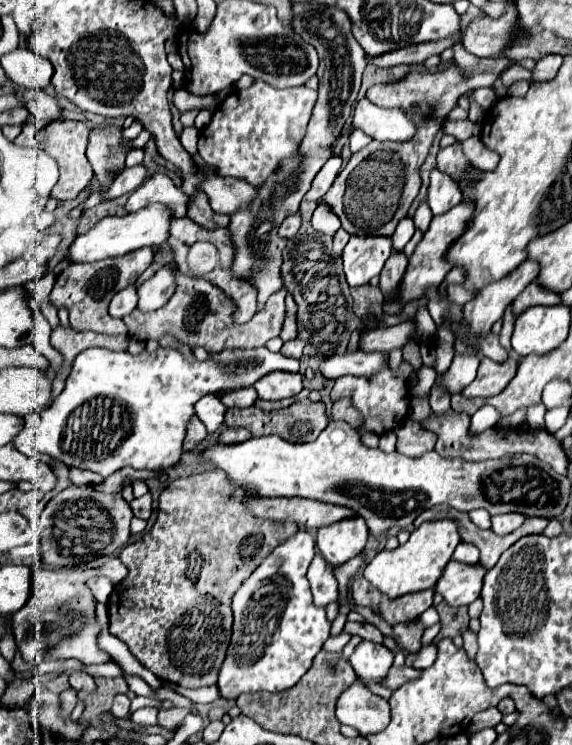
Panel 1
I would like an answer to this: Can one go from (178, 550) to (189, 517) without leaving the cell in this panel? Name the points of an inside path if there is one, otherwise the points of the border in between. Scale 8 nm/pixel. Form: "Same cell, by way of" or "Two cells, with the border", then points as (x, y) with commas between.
Same cell, by way of (187, 534)

